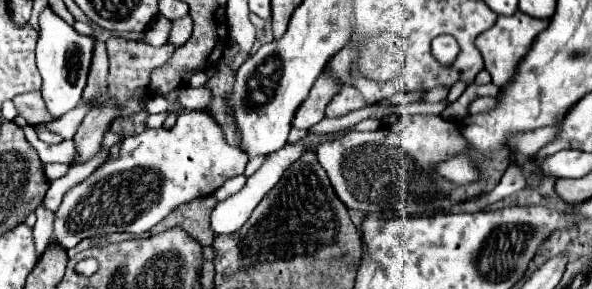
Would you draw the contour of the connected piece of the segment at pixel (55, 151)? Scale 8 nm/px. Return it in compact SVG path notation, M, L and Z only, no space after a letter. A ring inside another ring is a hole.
M27 127L25 135L29 139L29 143L37 149L38 155L45 163L63 163L71 165L74 155L76 153L75 144L73 140L64 140L63 143L57 145L48 145L37 139L37 133Z

